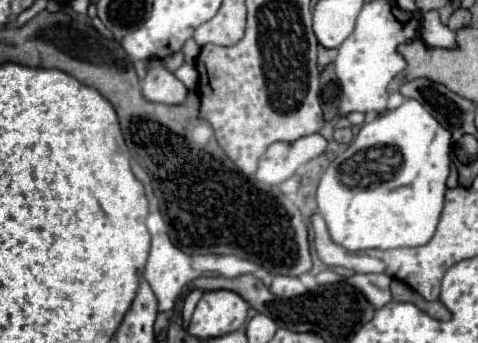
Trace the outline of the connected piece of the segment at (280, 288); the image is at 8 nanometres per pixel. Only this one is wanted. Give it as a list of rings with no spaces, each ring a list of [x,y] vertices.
[[[277,275],[273,279],[269,291],[277,297],[283,297],[283,299],[291,299],[291,297],[307,293],[307,289],[301,285],[301,281],[297,277],[287,277],[287,275]]]

